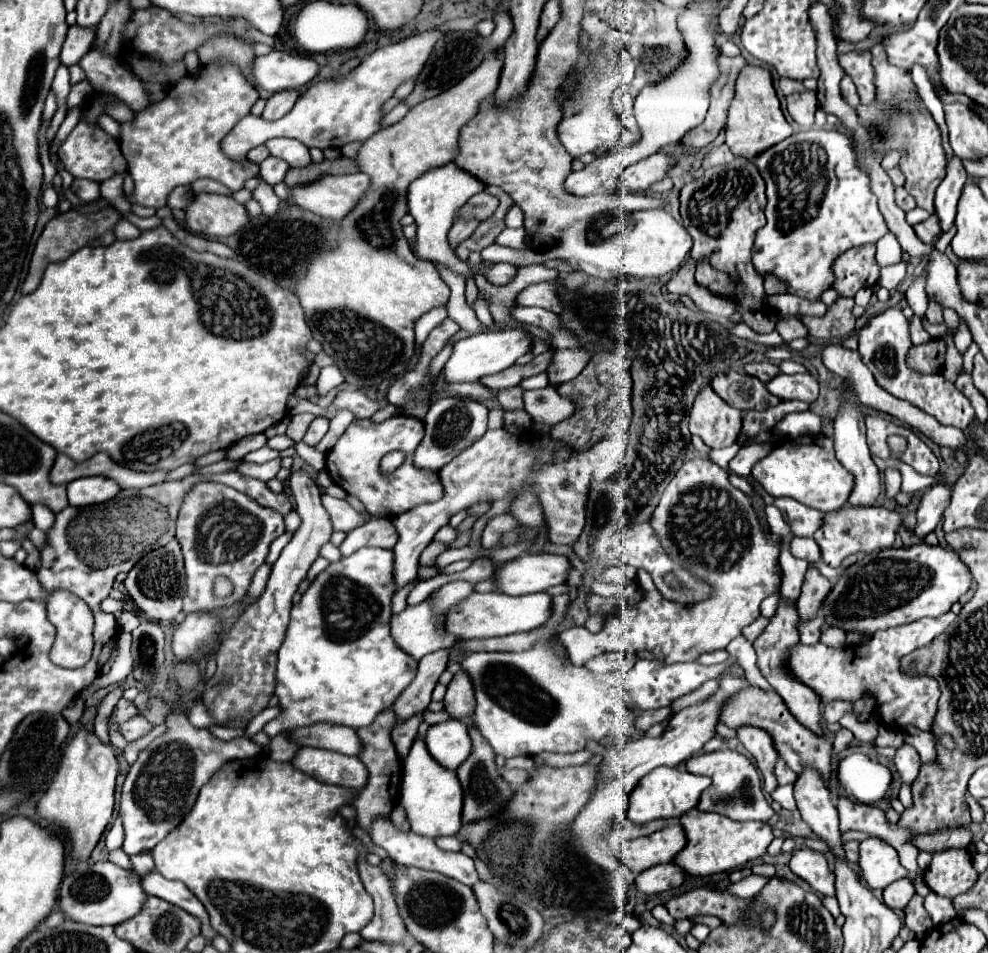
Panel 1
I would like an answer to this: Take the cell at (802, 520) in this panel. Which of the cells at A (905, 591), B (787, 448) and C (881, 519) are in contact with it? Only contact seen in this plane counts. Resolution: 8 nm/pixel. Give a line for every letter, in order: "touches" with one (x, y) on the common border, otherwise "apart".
A: apart
B: touches (802, 503)
C: touches (821, 526)

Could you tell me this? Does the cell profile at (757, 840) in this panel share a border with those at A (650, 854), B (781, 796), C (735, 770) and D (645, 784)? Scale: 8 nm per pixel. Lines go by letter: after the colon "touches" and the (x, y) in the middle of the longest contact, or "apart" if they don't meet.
A: touches (685, 839)
B: apart
C: touches (729, 817)
D: touches (686, 811)

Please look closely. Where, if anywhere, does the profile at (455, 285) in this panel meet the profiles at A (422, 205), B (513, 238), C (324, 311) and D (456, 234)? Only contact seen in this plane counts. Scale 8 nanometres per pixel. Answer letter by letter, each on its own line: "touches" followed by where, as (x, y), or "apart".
A: touches (450, 270)
B: apart
C: touches (445, 283)
D: apart

